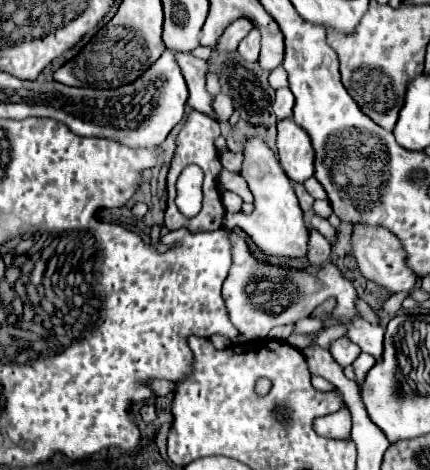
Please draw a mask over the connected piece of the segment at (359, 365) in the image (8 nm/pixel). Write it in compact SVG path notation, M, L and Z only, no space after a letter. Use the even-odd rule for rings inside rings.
M362 352L354 362L352 362L352 366L354 366L354 370L356 370L356 384L358 384L358 388L362 388L362 382L364 382L364 378L366 378L366 372L374 366L374 358L370 356L370 354L366 354L366 352Z

